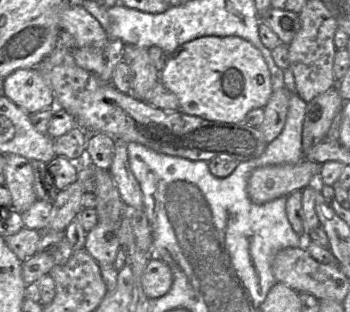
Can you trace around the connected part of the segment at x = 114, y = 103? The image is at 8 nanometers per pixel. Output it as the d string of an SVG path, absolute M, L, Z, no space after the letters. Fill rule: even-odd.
M59 30L56 46L35 68L41 71L52 89L56 106L69 113L77 121L76 126L83 131L102 132L112 136L115 140L140 143L156 152L189 160L210 161L215 157L229 157L244 162L258 158L265 151L268 143L258 127L249 126L244 121L238 123L210 121L199 116L185 114L181 110L163 110L154 107L134 98L129 93L120 92L111 82L103 82L94 73L79 67L73 58L75 49L79 48L74 47L71 35Z

